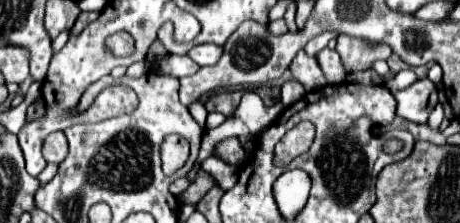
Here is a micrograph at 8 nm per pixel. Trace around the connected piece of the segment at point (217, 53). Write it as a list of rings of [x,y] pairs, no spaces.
[[[211,43],[195,45],[195,47],[189,51],[189,57],[191,57],[197,65],[201,65],[201,67],[205,67],[205,65],[215,65],[221,55],[223,55],[223,47],[211,45]]]

